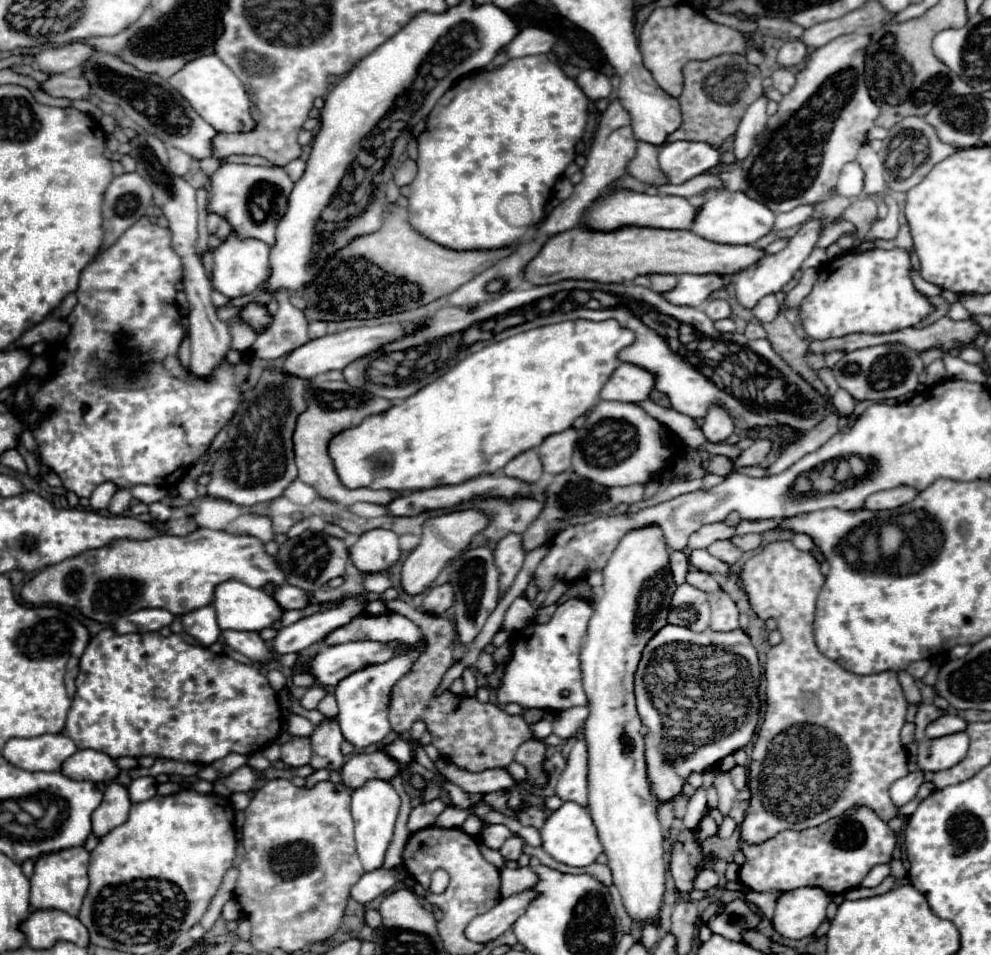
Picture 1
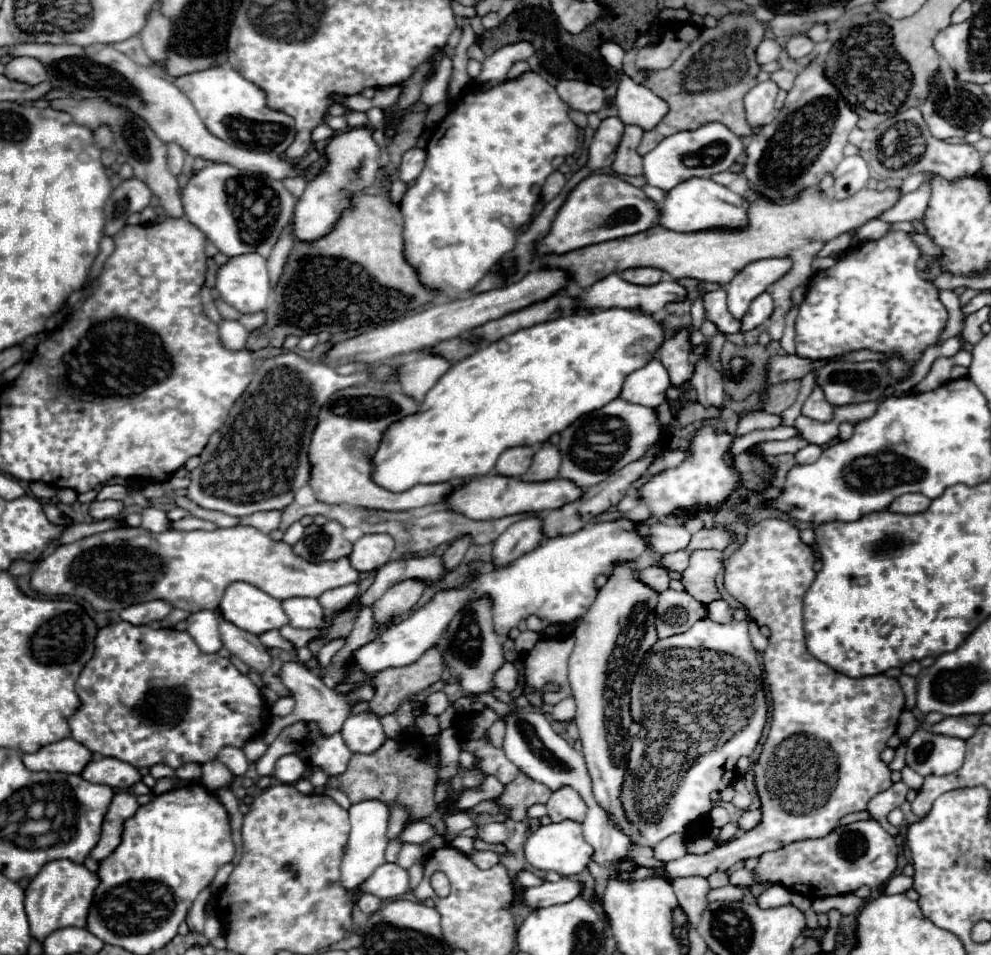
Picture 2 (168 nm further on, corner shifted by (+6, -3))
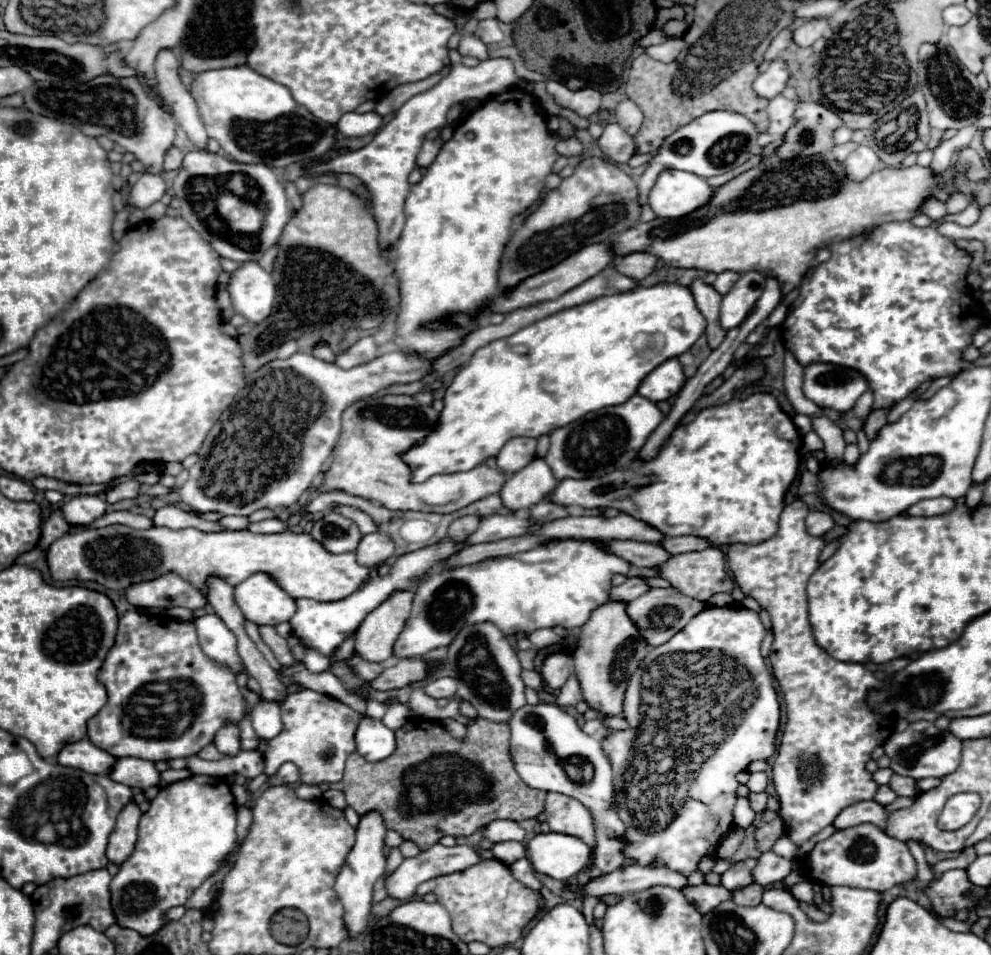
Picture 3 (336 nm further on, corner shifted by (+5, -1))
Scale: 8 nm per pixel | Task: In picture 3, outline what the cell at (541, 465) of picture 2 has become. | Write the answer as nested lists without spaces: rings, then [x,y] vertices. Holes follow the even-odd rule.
[[[536,457],[530,465],[516,471],[500,491],[504,507],[528,509],[546,499],[556,489],[556,479],[544,459]]]

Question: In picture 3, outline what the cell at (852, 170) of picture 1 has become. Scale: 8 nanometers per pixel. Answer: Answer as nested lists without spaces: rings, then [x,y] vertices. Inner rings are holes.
[[[860,145],[856,151],[852,151],[848,155],[848,159],[844,161],[844,169],[846,169],[846,175],[852,179],[852,181],[862,181],[866,179],[872,171],[880,169],[882,167],[882,161],[878,159],[878,155],[874,153],[874,149],[866,147],[866,145]]]

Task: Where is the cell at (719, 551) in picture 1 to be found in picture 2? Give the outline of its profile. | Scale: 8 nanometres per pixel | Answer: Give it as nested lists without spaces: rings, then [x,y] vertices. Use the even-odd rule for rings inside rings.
[[[697,549],[691,553],[691,563],[683,571],[683,583],[689,595],[703,605],[719,599],[715,589],[715,575],[723,567],[723,553],[715,549]]]

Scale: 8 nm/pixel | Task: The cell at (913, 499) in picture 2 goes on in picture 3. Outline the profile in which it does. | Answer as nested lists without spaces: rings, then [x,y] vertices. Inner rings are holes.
[[[938,497],[938,499],[926,499],[908,509],[910,515],[920,515],[920,517],[932,517],[932,515],[944,515],[948,511],[956,509],[956,501],[948,497]]]

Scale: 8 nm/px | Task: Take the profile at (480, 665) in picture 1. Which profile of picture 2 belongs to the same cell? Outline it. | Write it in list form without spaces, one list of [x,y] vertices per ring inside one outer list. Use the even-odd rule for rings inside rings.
[[[505,663],[495,671],[495,685],[501,691],[513,691],[517,685],[517,669],[511,663]]]

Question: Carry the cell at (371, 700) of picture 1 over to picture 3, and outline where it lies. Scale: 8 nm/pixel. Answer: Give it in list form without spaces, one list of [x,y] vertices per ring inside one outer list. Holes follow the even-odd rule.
[[[362,717],[356,729],[356,751],[366,761],[384,761],[396,751],[394,731],[388,729],[382,721]]]

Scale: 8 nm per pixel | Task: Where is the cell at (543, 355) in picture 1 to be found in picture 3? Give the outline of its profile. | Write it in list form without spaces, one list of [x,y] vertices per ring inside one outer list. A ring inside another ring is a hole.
[[[662,281],[650,287],[636,287],[632,291],[626,293],[616,293],[616,295],[604,295],[604,297],[596,297],[588,303],[582,303],[578,307],[570,307],[564,311],[558,311],[556,315],[550,315],[546,319],[540,319],[520,331],[516,331],[516,335],[510,335],[508,339],[496,339],[496,343],[488,343],[488,347],[482,347],[480,351],[476,351],[476,355],[472,357],[472,361],[468,365],[464,365],[460,369],[460,373],[454,377],[452,385],[446,389],[444,395],[444,411],[440,415],[440,421],[434,429],[434,433],[430,433],[426,437],[426,441],[422,445],[414,445],[408,453],[404,453],[404,461],[410,465],[412,469],[412,481],[422,483],[428,477],[436,475],[436,473],[454,473],[454,471],[470,471],[476,465],[480,465],[486,457],[492,457],[500,451],[500,447],[512,439],[512,437],[540,437],[540,435],[548,435],[550,431],[554,431],[556,427],[564,427],[576,419],[580,419],[582,415],[590,413],[590,411],[598,411],[602,407],[610,407],[610,405],[620,405],[624,401],[628,401],[640,387],[640,383],[644,381],[644,377],[654,371],[660,363],[674,359],[686,351],[690,351],[690,347],[698,341],[698,337],[704,333],[706,329],[706,319],[700,315],[700,309],[694,303],[694,297],[690,293],[688,287],[678,285],[678,283],[670,283],[670,281]]]

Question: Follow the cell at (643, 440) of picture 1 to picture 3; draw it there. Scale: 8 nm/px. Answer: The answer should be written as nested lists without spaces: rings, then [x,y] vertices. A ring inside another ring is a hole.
[[[642,395],[630,397],[626,403],[616,407],[604,407],[600,411],[588,413],[586,417],[552,431],[550,449],[546,453],[546,463],[550,465],[556,481],[562,479],[584,479],[584,477],[600,477],[608,471],[616,471],[632,463],[638,457],[642,445],[650,437],[650,433],[662,423],[660,409]]]

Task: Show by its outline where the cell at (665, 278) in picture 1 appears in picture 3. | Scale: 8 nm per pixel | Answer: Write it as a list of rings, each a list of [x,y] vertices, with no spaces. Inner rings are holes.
[[[642,251],[618,257],[614,261],[616,271],[620,271],[622,275],[626,275],[630,279],[636,279],[636,281],[640,281],[646,275],[650,275],[654,265],[656,265],[656,257],[652,253],[642,253]]]

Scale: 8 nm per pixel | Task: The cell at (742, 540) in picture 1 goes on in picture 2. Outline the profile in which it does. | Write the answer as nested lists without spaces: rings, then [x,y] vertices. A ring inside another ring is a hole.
[[[719,525],[719,527],[711,527],[711,529],[701,529],[699,533],[695,533],[687,551],[693,551],[693,549],[719,549],[719,551],[723,551],[733,541],[737,541],[737,535],[733,531],[729,531],[727,527]]]

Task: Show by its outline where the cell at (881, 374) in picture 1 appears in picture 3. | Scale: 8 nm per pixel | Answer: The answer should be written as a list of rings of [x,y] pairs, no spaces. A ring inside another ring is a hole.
[[[810,363],[804,367],[802,389],[804,395],[820,407],[846,413],[868,389],[868,383],[858,371],[830,363]]]

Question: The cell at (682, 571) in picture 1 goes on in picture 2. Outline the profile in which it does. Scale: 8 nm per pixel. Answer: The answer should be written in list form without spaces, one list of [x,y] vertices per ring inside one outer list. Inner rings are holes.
[[[653,565],[653,567],[643,569],[643,571],[639,573],[639,577],[641,577],[643,583],[647,583],[649,587],[653,587],[653,589],[659,591],[659,593],[663,593],[663,591],[669,587],[669,581],[671,581],[669,571],[663,569],[661,565]]]

